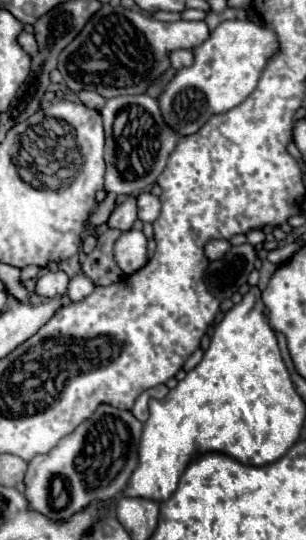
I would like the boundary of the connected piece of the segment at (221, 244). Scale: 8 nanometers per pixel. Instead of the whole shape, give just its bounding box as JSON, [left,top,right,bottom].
[205,239,231,261]

